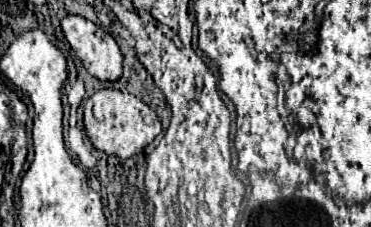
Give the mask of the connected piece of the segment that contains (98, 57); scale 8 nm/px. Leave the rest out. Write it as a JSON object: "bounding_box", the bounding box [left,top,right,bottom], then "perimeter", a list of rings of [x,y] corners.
{"bounding_box":[61,16,123,82],"perimeter":[[[65,16],[61,28],[91,76],[109,82],[121,78],[123,54],[109,32],[81,16]]]}

